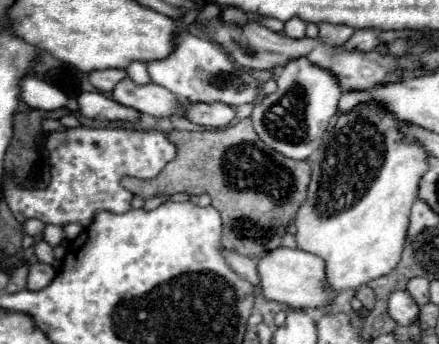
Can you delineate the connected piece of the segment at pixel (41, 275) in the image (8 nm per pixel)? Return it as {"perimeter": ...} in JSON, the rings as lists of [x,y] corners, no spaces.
{"perimeter":[[[36,262],[30,266],[30,274],[28,274],[28,290],[42,290],[46,288],[56,276],[56,268],[52,264],[42,264]]]}

